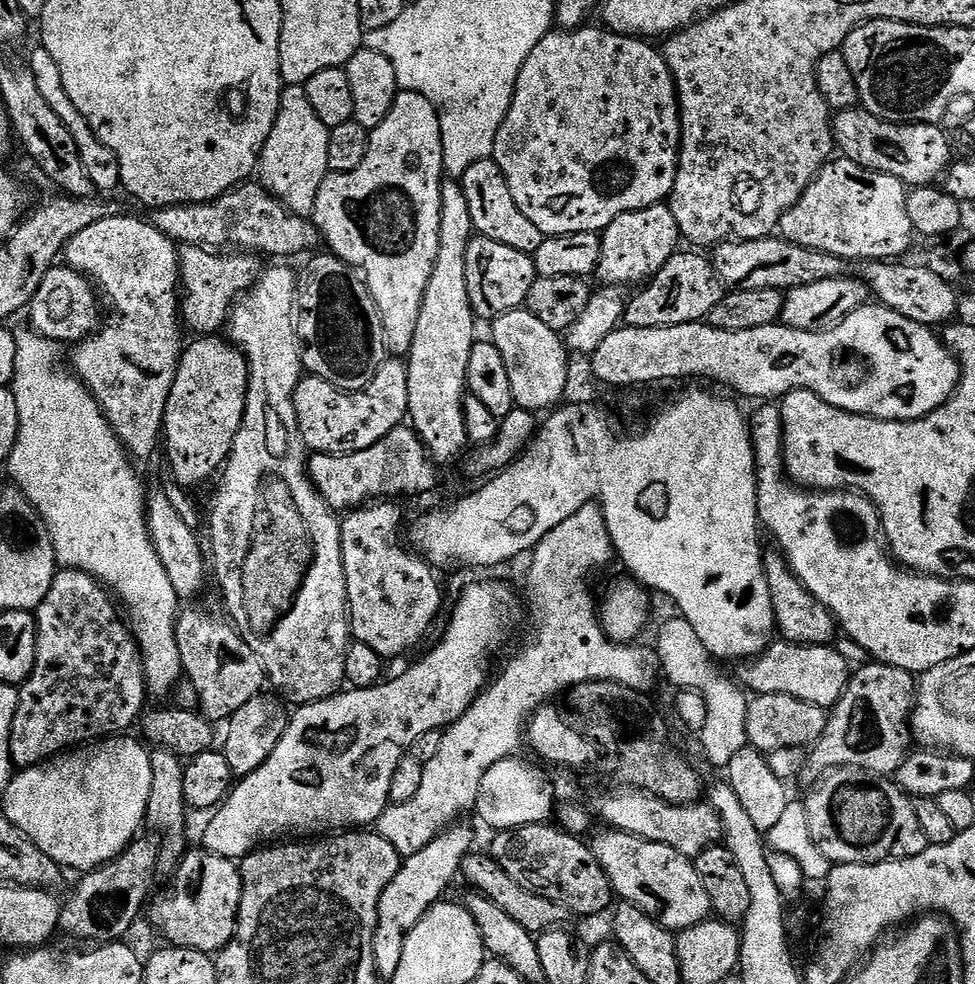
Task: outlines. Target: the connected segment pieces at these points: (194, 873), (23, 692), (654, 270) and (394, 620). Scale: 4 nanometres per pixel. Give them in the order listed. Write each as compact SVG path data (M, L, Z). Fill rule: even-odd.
M200 850L191 852L181 856L175 865L176 873L164 892L165 900L161 904L151 905L152 924L173 948L218 954L232 941L232 935L236 932L236 911L240 908L240 869L235 860L226 860Z
M74 568L57 571L50 592L34 613L34 668L28 681L19 685L18 714L14 714L11 738L6 745L13 767L20 770L36 767L70 749L115 738L127 733L127 728L141 719L146 697L144 673L136 641L116 608L117 601L96 577Z
M667 203L627 212L614 218L600 236L600 261L595 275L600 276L601 285L617 290L624 290L627 284L643 285L666 266L681 244L678 222L674 222L674 214Z
M372 502L349 511L340 520L340 549L344 563L350 636L355 643L365 644L381 658L404 656L411 648L418 647L440 610L440 588L436 585L437 573L432 565L415 551L400 548L396 535L404 524L404 512L396 504L399 503Z

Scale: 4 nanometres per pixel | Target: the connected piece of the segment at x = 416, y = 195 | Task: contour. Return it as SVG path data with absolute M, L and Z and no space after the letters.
M397 91L396 100L390 106L390 112L377 128L371 129L368 138L366 158L362 158L362 166L353 172L338 172L324 177L322 186L318 190L318 196L314 202L310 220L316 225L316 230L321 241L328 243L327 251L346 262L348 267L355 270L368 286L368 293L376 304L378 314L382 318L382 330L384 331L384 347L393 357L407 357L410 346L414 342L414 326L418 324L418 314L422 308L422 298L426 294L426 286L430 282L430 274L434 270L434 262L438 258L438 226L440 225L440 186L445 179L444 151L440 141L440 120L436 116L436 109L428 101L423 100L413 92Z

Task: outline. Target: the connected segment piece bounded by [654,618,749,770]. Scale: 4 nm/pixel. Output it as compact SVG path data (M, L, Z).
M682 618L668 620L656 636L654 651L660 661L663 679L669 680L676 690L691 690L704 699L706 704L706 724L698 733L698 740L704 747L704 756L720 770L727 769L729 762L740 750L746 747L746 714L749 697L735 683L730 684L716 673L717 665L711 654L702 646L690 622Z

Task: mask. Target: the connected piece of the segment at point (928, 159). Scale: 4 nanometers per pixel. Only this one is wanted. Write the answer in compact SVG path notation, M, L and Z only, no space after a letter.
M849 110L835 113L830 125L835 147L847 159L872 172L890 174L906 186L935 185L954 160L949 137L935 124L891 124L869 112Z

